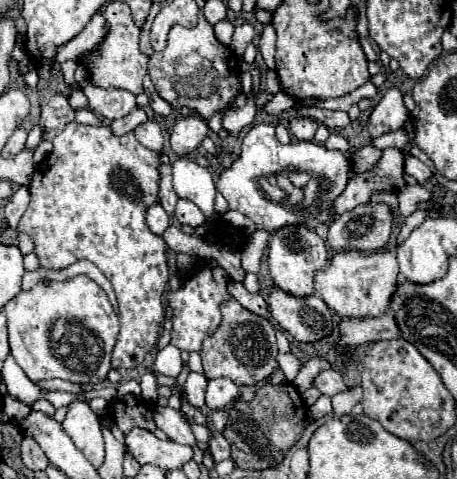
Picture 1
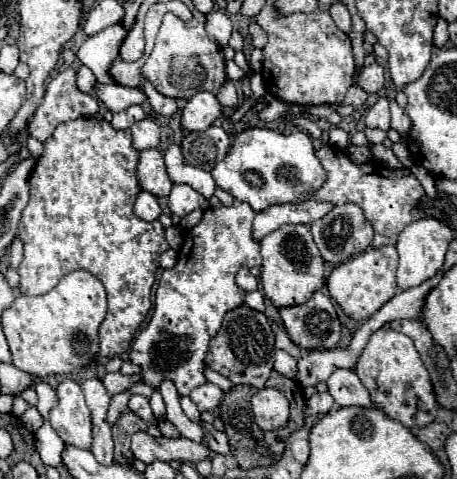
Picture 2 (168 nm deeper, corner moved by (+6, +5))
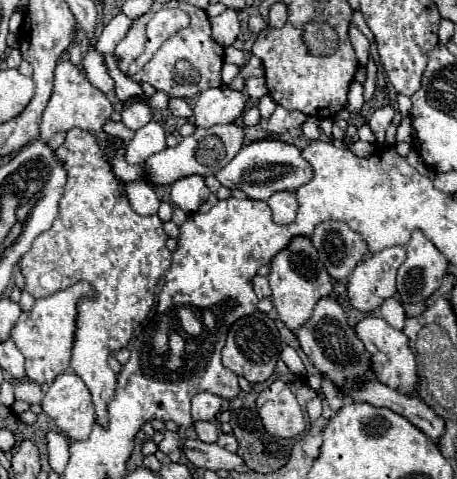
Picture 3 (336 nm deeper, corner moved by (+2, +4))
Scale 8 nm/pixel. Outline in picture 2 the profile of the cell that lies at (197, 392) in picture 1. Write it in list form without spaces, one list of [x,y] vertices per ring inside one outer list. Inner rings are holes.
[[[182,396],[182,398],[180,398],[180,402],[182,402],[182,410],[184,410],[184,414],[186,414],[192,422],[200,424],[200,412],[198,412],[196,404],[194,404],[188,396]]]

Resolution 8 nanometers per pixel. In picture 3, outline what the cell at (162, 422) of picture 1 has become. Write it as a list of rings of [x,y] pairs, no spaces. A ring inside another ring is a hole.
[[[166,431],[164,441],[158,445],[162,453],[166,453],[174,463],[180,461],[180,435],[176,431]]]

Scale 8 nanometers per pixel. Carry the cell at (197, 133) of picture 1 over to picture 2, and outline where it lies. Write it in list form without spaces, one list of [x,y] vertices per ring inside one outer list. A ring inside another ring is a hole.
[[[196,92],[182,110],[182,126],[188,130],[206,130],[222,116],[224,108],[212,92]]]

